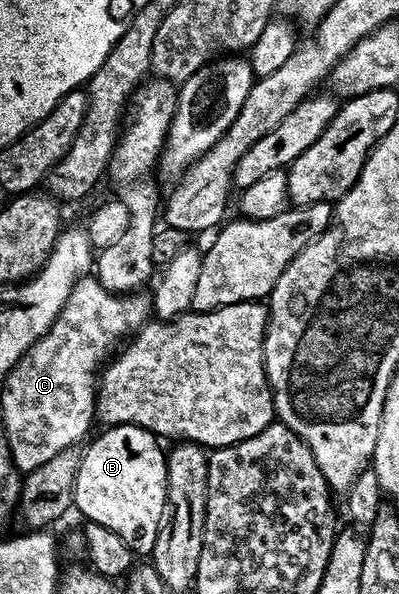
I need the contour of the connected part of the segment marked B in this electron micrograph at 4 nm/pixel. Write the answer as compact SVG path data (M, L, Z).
M116 424L102 431L106 432L100 433L94 441L91 439L85 445L74 483L73 507L79 508L89 523L108 526L108 530L120 534L131 552L153 553L160 518L166 505L166 452L158 445L161 444L159 437L135 424Z

